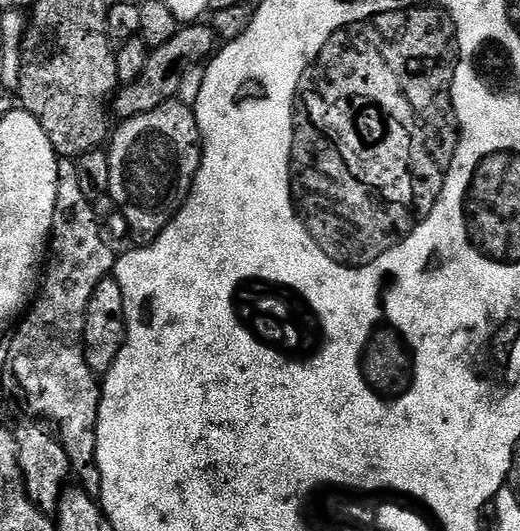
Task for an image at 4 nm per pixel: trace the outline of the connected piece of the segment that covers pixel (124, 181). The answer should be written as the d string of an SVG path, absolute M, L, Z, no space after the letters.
M171 101L152 109L152 113L140 113L117 124L108 143L110 157L110 189L117 210L122 211L126 223L138 235L153 237L159 235L176 217L190 195L196 173L202 160L202 134L194 116L193 106Z

